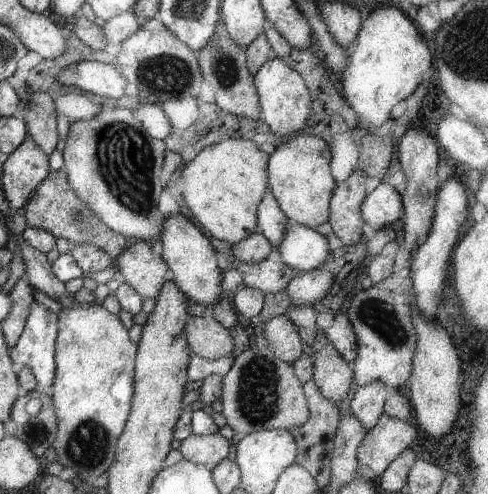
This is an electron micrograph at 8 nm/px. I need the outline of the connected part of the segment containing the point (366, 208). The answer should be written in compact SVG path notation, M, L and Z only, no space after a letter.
M378 184L360 204L360 216L364 224L368 224L374 230L388 228L396 220L400 220L404 214L402 208L402 194L390 188L390 184Z

